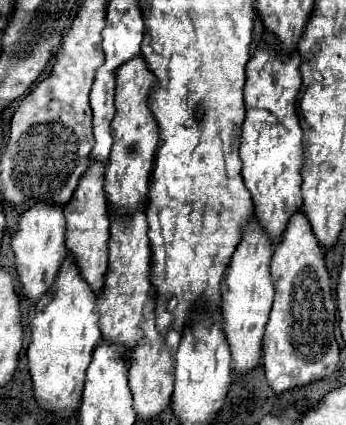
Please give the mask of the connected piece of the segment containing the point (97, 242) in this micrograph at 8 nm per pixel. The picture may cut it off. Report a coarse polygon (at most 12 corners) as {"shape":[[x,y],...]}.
{"shape":[[105,165],[65,205],[67,251],[95,293],[107,273]]}

